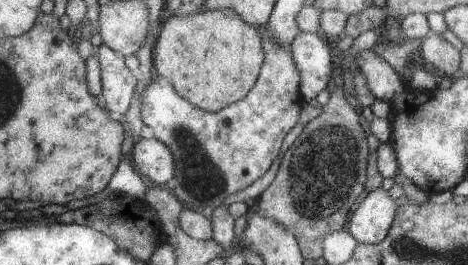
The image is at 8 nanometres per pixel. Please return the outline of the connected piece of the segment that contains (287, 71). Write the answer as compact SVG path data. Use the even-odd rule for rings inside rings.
M266 25L257 27L261 34L262 50L265 61L255 85L242 100L225 106L215 113L207 113L192 106L186 99L177 94L169 80L153 75L141 98L141 122L152 128L154 138L170 148L174 156L174 178L163 184L163 187L188 206L199 211L210 211L217 207L227 195L242 190L260 178L278 156L281 143L291 126L297 122L301 110L300 74L292 60L289 47L283 47L270 38Z

